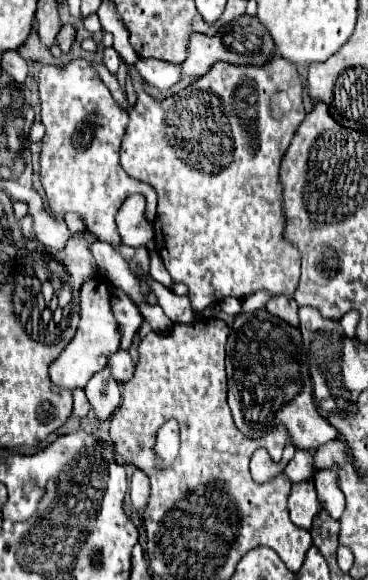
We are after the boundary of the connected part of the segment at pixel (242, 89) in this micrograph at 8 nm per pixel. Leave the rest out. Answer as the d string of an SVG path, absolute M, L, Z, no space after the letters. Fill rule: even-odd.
M273 58L269 60L269 64L261 64L261 66L235 66L235 64L225 64L225 62L217 62L213 64L211 72L197 78L191 86L187 86L185 90L181 90L175 96L157 100L149 94L145 94L141 90L141 78L135 76L135 70L131 68L131 76L133 76L133 86L137 90L137 104L133 106L133 110L129 110L129 126L127 126L127 134L121 146L121 166L123 170L139 180L145 182L149 186L153 186L153 190L157 192L159 204L157 204L157 222L161 228L161 236L163 242L159 242L159 254L163 258L165 268L169 270L173 282L181 282L189 288L189 300L191 306L197 314L201 314L205 308L219 304L223 298L233 296L233 298L243 298L243 296L251 296L259 290L269 290L273 294L285 294L285 296L293 296L299 284L299 274L301 274L301 256L299 250L293 248L291 244L287 244L283 240L283 212L281 212L281 184L279 184L279 164L283 154L287 152L289 144L291 144L291 136L295 134L295 130L299 128L301 120L305 118L305 108L303 108L303 84L301 78L297 74L297 68L293 64L289 64L283 58ZM271 111L276 111L277 118L271 116Z

